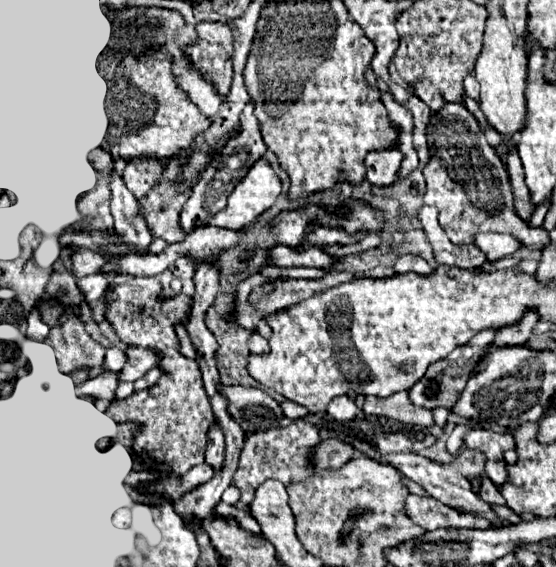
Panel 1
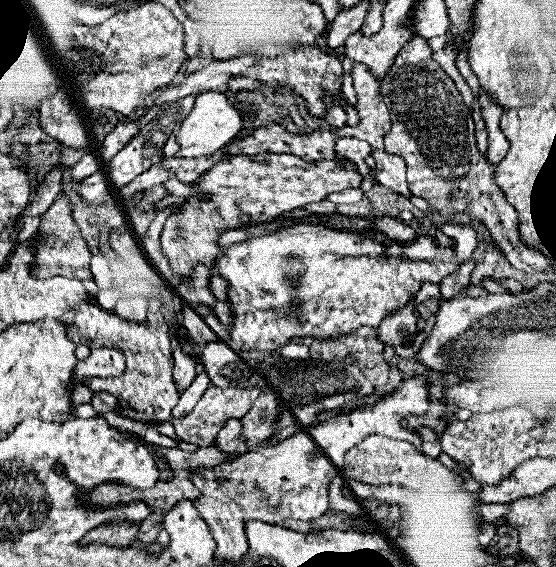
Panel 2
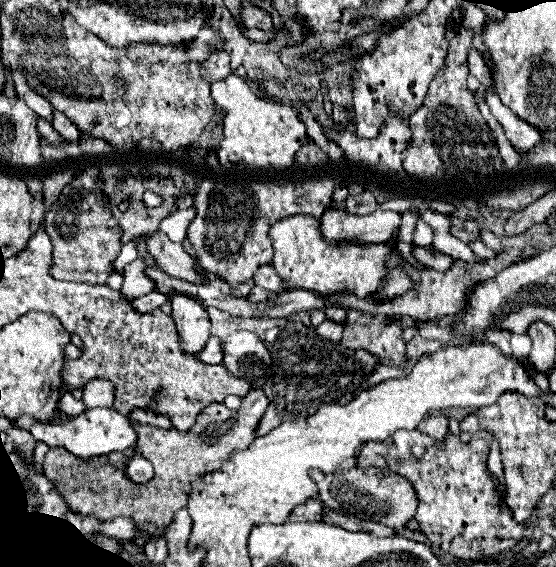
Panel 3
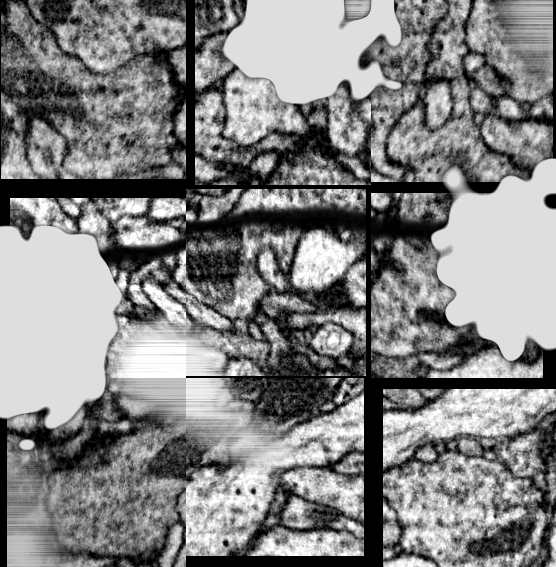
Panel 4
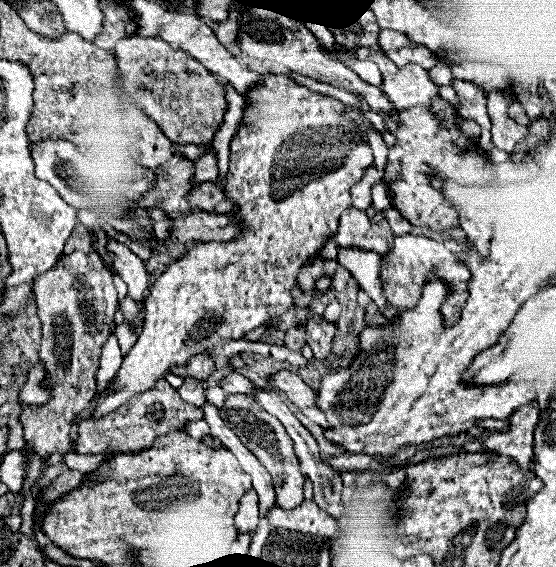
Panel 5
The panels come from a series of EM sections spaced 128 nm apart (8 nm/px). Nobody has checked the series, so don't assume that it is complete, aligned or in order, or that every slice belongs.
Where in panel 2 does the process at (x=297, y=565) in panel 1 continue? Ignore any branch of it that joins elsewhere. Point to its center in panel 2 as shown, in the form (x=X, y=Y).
(x=230, y=441)

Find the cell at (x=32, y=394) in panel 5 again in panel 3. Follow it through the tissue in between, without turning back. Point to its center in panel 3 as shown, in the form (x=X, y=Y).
(x=139, y=354)

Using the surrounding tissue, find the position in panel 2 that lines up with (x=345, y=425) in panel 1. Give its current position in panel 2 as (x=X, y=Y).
(x=292, y=381)

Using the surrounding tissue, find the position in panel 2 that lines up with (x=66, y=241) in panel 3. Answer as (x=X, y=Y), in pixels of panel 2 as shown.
(x=62, y=237)

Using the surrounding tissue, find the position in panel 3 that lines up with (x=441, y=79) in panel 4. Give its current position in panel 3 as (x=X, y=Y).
(x=450, y=82)

